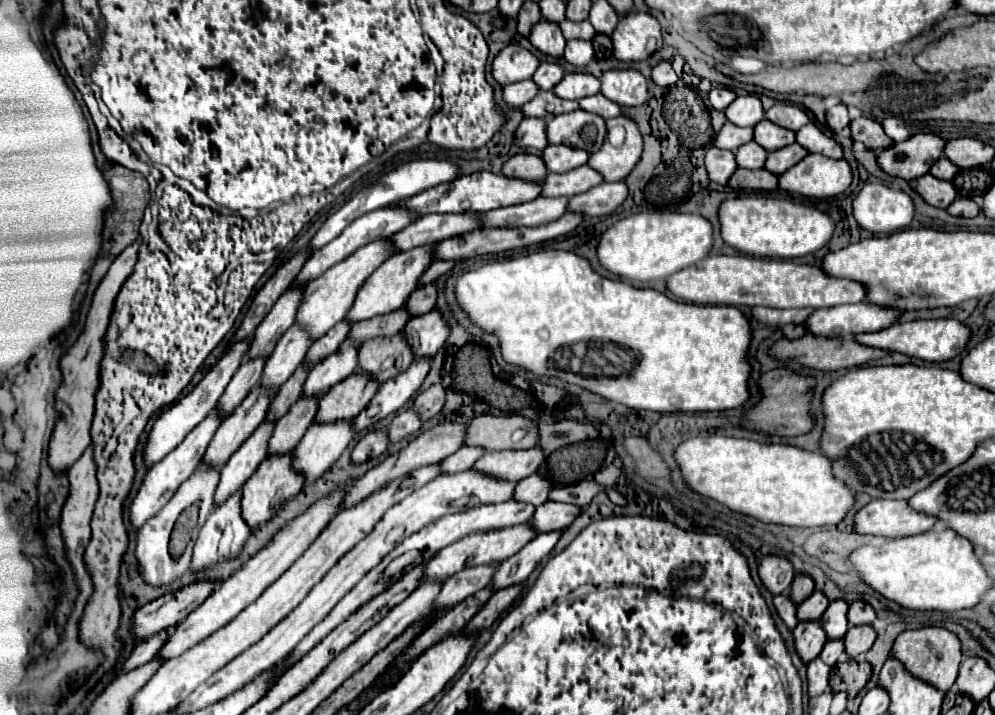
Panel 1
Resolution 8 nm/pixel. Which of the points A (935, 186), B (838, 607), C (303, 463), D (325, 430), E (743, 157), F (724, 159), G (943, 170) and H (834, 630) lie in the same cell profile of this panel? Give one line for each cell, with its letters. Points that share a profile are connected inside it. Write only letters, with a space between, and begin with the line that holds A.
A
B H
C D
E
F
G

